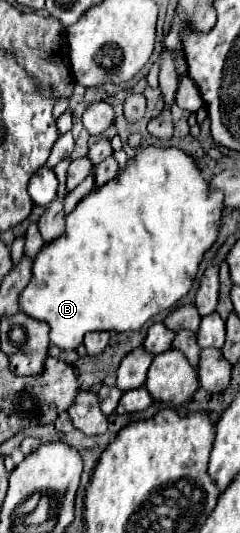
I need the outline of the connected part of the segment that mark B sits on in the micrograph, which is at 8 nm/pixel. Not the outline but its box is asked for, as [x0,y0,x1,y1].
[19,147,223,351]

